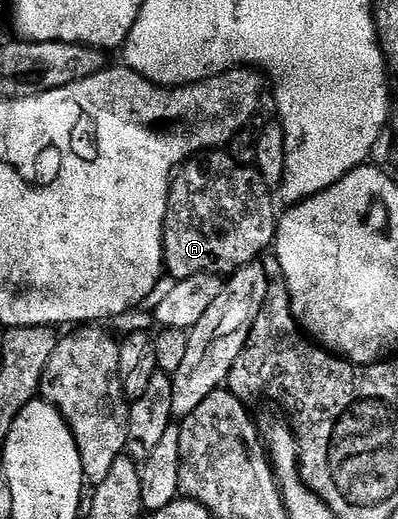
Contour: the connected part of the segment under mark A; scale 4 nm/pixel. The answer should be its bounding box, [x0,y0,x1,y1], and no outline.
[165,152,278,280]

